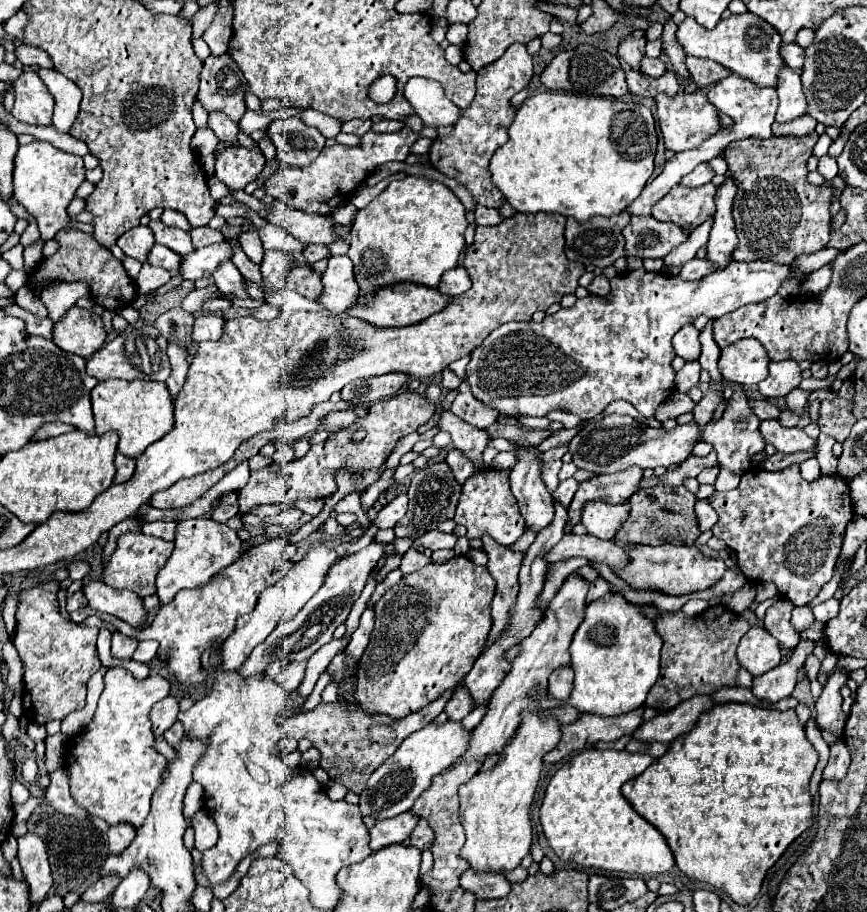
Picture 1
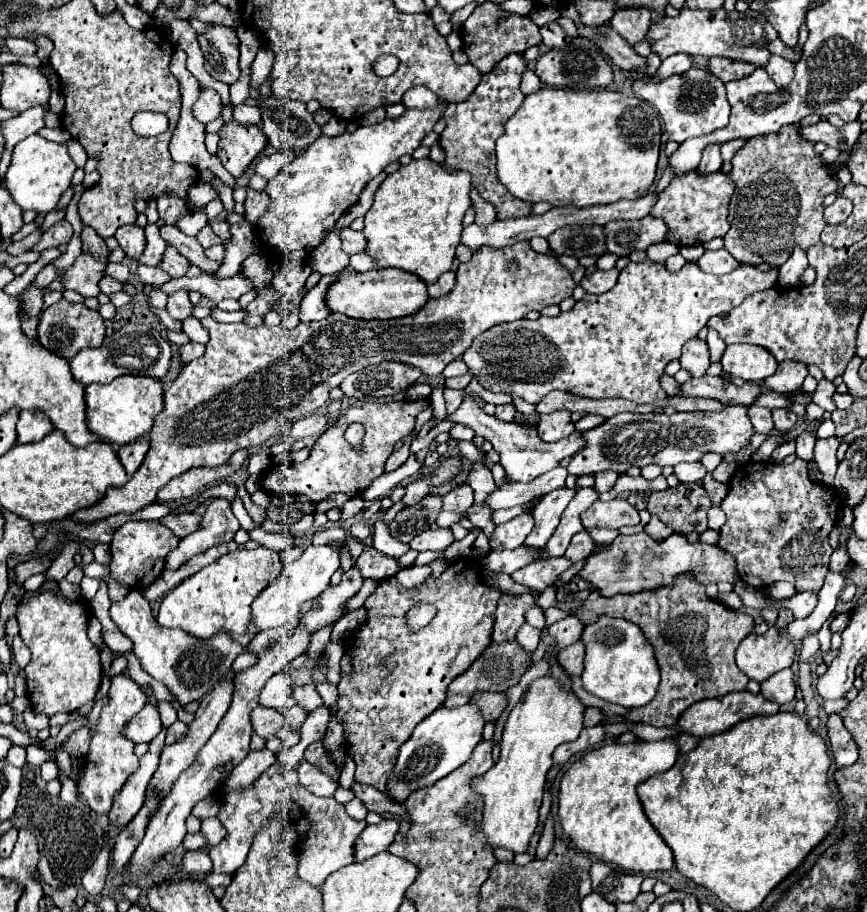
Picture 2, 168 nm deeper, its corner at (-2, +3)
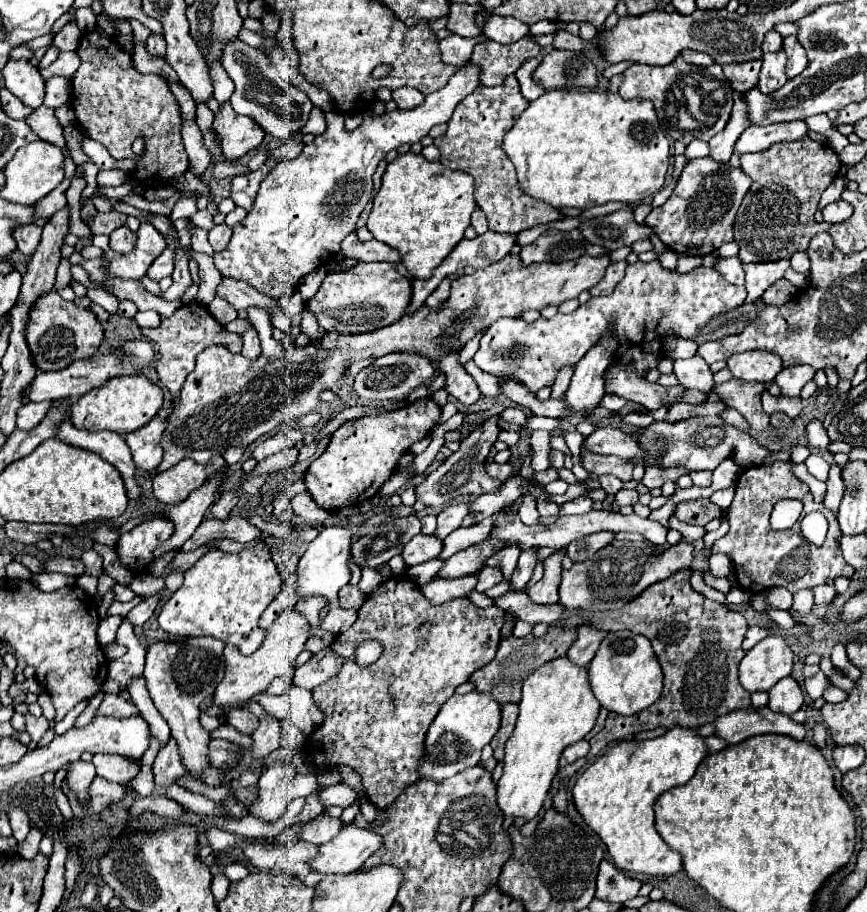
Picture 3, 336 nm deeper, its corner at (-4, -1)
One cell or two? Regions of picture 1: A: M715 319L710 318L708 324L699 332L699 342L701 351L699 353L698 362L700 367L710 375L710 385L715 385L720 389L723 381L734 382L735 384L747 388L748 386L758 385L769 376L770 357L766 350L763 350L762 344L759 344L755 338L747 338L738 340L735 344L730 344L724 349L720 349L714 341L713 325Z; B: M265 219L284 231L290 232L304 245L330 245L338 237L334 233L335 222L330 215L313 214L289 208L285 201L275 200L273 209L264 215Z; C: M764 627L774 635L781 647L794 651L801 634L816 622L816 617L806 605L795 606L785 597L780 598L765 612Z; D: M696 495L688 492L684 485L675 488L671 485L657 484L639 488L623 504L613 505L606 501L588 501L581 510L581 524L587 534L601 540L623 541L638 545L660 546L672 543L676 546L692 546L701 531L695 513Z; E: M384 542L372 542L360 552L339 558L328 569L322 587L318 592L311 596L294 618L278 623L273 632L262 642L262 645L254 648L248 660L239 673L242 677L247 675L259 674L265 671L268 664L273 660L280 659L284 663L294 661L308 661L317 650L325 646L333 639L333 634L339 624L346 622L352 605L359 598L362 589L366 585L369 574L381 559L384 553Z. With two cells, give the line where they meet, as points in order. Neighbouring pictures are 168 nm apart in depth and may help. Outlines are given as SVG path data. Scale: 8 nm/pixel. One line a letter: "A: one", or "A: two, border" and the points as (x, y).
A: two, border (721, 349), (717, 367), (723, 380)
B: one
C: two, border (795, 606), (790, 612), (789, 622), (794, 631), (800, 635)
D: two, border (627, 502), (626, 516), (614, 532), (613, 540)
E: one

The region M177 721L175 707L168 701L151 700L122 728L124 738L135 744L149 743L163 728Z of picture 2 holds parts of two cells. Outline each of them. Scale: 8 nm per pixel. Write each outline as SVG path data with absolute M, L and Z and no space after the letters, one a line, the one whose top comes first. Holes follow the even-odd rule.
M154 700L144 704L133 719L129 719L122 728L124 738L135 744L149 743L163 729L160 714L157 714Z
M154 700L156 704L157 714L160 714L160 721L163 728L168 728L177 721L175 707L168 701Z

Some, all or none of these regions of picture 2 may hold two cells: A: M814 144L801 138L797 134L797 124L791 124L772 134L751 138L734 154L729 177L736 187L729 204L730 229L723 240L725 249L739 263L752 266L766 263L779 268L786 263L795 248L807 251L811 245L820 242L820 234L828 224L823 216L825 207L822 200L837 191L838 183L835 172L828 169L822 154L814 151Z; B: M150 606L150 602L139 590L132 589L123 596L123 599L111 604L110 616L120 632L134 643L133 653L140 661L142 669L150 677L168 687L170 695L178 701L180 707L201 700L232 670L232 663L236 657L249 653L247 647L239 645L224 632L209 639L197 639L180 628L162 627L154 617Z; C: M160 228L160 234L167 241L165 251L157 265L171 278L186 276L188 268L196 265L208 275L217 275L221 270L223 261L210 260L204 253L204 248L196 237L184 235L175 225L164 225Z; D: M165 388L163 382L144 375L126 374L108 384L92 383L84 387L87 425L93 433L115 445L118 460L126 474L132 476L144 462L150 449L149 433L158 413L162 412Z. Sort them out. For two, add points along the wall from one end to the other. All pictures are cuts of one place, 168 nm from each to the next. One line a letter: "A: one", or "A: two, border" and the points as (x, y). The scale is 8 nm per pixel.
A: one
B: one
C: two, border (167, 244), (169, 243), (190, 265)
D: two, border (148, 434), (143, 434), (135, 440), (116, 447)

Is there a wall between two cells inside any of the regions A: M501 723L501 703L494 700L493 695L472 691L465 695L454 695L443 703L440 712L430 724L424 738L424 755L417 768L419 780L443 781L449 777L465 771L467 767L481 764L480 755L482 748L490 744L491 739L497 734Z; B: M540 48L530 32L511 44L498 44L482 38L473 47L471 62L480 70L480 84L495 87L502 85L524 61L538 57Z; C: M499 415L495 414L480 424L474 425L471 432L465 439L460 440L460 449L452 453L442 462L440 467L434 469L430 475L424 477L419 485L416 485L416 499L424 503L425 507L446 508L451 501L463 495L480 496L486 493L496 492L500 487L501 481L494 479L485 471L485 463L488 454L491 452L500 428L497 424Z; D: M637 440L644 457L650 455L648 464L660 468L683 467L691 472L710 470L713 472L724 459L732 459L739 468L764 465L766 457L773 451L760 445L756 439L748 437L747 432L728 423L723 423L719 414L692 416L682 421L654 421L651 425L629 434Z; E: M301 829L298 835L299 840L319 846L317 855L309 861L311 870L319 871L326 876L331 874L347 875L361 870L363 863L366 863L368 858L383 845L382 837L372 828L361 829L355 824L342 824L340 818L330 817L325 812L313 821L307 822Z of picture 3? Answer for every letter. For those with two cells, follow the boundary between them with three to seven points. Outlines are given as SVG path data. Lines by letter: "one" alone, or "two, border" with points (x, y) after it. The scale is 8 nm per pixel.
A: one
B: one
C: one
D: one
E: two, border (343, 824), (335, 835), (319, 846)

